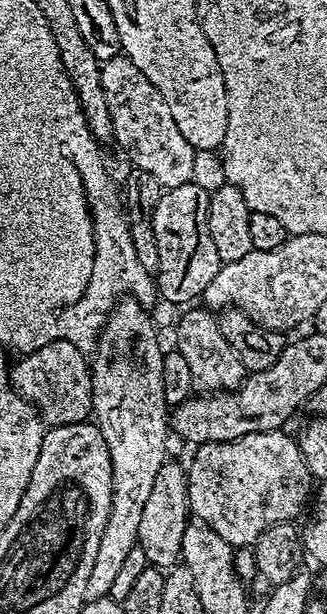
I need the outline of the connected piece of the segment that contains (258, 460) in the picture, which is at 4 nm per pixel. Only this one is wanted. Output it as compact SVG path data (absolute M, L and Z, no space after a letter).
M258 428L255 433L244 433L242 437L236 437L230 441L208 441L205 445L197 445L195 451L197 454L193 457L193 462L187 466L187 488L189 487L189 505L193 508L193 513L198 517L196 519L202 526L208 526L210 530L219 538L225 541L231 541L237 547L245 547L256 541L259 534L266 532L281 516L285 513L285 500L289 497L289 480L293 477L293 468L299 465L299 450L296 440L292 436L288 437L285 433L280 433L277 429Z

